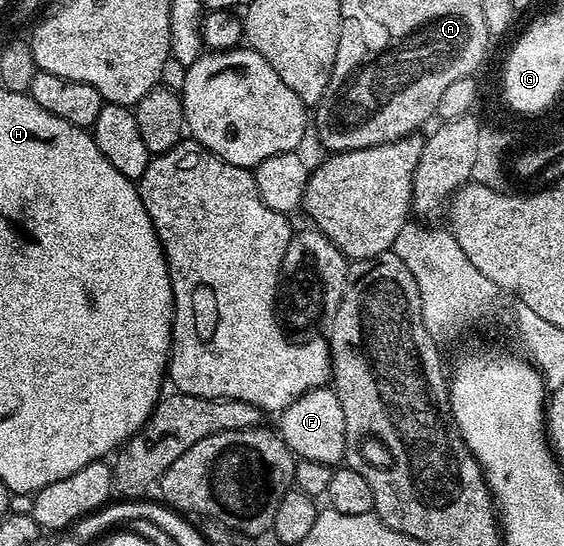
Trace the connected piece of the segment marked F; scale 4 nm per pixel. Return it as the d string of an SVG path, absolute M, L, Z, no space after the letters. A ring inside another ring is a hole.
M323 387L308 391L277 414L276 421L278 421L278 425L276 424L278 436L290 448L295 458L324 463L331 467L337 466L345 458L344 407L340 407L340 399L335 395L333 388Z

